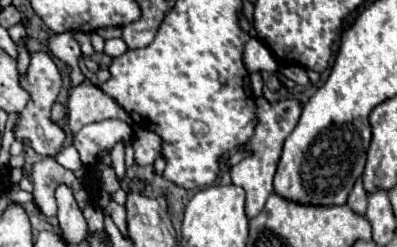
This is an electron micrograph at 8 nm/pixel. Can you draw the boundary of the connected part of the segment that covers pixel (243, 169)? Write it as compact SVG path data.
M257 96L255 104L257 104L255 134L245 142L245 150L251 150L253 154L243 158L237 166L231 168L233 184L245 188L245 192L247 192L245 212L247 212L249 218L253 218L253 216L257 216L257 212L261 212L261 208L265 206L265 200L273 192L273 176L275 176L275 170L277 170L277 162L281 158L283 142L293 132L293 128L299 122L299 116L301 116L301 102L295 100L295 98L283 100L283 102L269 102L263 96Z

